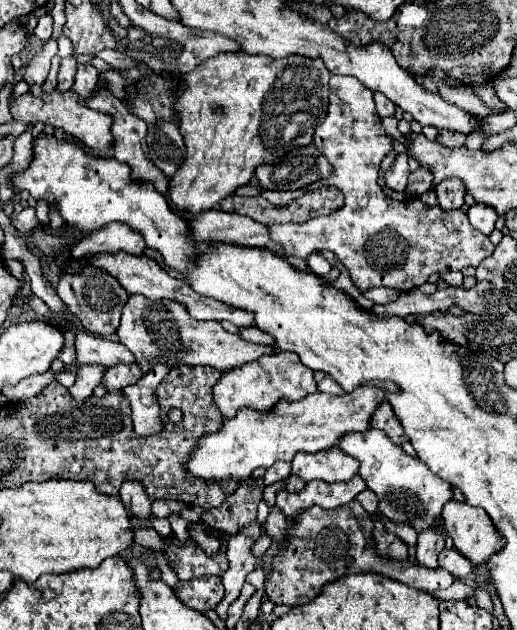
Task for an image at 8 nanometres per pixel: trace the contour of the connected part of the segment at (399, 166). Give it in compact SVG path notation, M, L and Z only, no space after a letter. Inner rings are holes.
M407 152L399 154L395 158L395 162L391 164L391 168L385 172L385 182L389 188L403 192L407 186L407 178L409 178L409 168L407 168Z

